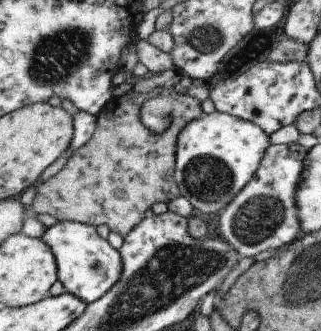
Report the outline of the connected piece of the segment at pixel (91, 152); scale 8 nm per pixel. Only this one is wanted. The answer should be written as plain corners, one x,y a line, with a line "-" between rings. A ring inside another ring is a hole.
130,89
120,97
112,101
97,115
97,127
94,136
77,153
63,169
51,179
37,187
37,193
32,203
32,211
35,214
52,215
59,222
69,220
83,222
94,226
106,224
111,232
126,236
137,224
150,214
151,204
163,201
168,204
182,195
178,181
176,180
176,149
178,137
183,128
194,119
199,119
204,113
201,103
189,97
186,93
172,93
173,123
165,133
154,134
149,131
141,121
141,94

